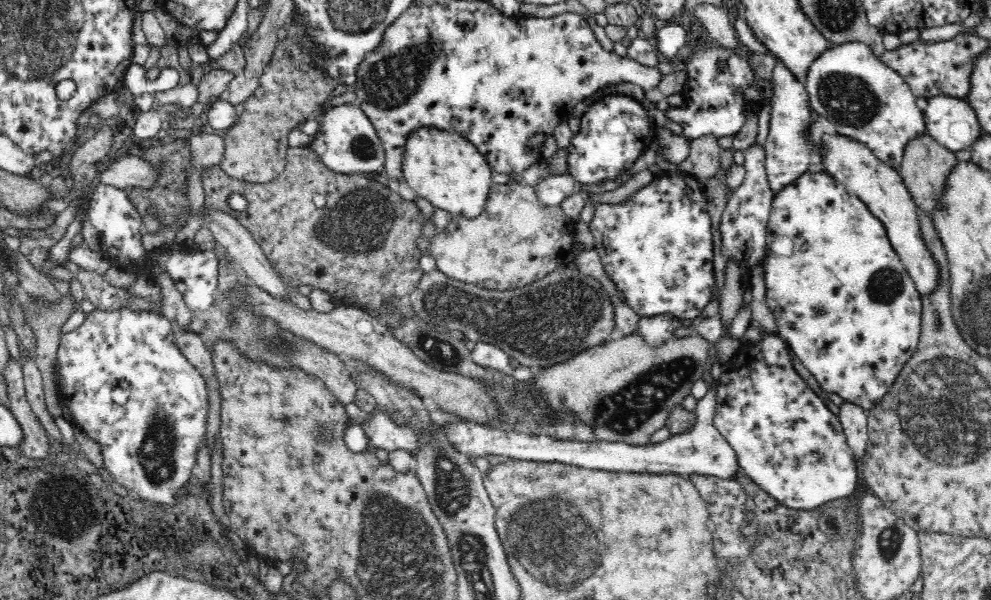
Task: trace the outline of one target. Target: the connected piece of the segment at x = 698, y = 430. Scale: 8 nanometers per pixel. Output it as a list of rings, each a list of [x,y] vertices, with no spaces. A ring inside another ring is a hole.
[[[718,382],[708,385],[706,395],[697,400],[697,407],[693,410],[695,422],[690,432],[671,435],[661,442],[651,442],[642,446],[632,446],[624,442],[557,440],[542,431],[532,434],[506,429],[500,426],[482,426],[474,421],[463,419],[462,422],[450,422],[443,428],[450,443],[461,453],[486,456],[498,454],[502,458],[536,461],[561,462],[562,464],[579,466],[590,470],[605,470],[606,472],[624,472],[626,474],[664,474],[672,473],[683,476],[704,475],[730,479],[740,469],[736,453],[729,442],[716,429],[714,416],[716,414],[716,398],[718,398]]]

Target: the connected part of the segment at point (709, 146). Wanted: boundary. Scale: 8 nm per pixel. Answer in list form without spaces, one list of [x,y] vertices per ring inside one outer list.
[[[705,134],[691,141],[690,156],[679,165],[687,176],[697,180],[707,179],[720,168],[718,135]]]

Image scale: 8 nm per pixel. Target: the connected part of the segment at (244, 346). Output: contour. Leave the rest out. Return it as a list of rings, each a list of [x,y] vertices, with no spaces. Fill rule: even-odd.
[[[216,243],[212,249],[217,255],[219,266],[218,291],[211,306],[210,311],[204,318],[206,326],[199,332],[202,344],[212,357],[214,346],[218,342],[229,342],[249,362],[265,362],[268,366],[280,368],[297,368],[303,370],[310,376],[319,378],[328,392],[342,406],[350,404],[355,399],[358,386],[351,378],[351,373],[344,364],[344,358],[336,353],[330,352],[324,347],[320,347],[308,338],[297,336],[285,330],[280,323],[270,319],[268,315],[256,313],[247,292],[247,276],[242,277],[242,272],[238,272],[235,261],[232,260],[225,249]]]

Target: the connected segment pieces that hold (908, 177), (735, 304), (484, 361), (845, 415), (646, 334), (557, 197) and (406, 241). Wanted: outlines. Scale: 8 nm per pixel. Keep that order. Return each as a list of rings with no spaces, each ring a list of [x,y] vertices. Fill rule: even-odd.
[[[927,132],[917,134],[917,137],[910,140],[905,146],[902,160],[896,170],[901,174],[907,191],[916,203],[916,215],[919,223],[931,216],[932,209],[937,205],[938,198],[941,197],[949,170],[957,162],[954,152],[938,144]]]
[[[726,262],[726,283],[721,290],[721,299],[719,300],[719,315],[723,330],[730,326],[732,319],[740,312],[740,308],[743,306],[744,291],[738,266],[733,262]]]
[[[476,342],[474,348],[469,350],[471,359],[484,368],[493,368],[506,376],[512,376],[518,381],[529,381],[532,376],[532,368],[520,369],[510,365],[511,356],[500,347],[484,342]]]
[[[843,402],[839,405],[836,415],[842,425],[849,447],[856,454],[855,456],[862,458],[869,441],[868,412],[851,402]]]
[[[664,313],[653,317],[640,317],[632,335],[642,337],[648,348],[660,348],[676,339],[676,332],[683,328],[684,321],[673,314]]]
[[[572,174],[566,176],[547,175],[538,179],[532,187],[542,206],[558,206],[568,195],[578,190],[577,185],[578,182]]]
[[[289,147],[286,156],[286,168],[282,174],[279,174],[273,181],[264,184],[246,183],[244,181],[236,180],[235,178],[227,177],[219,166],[212,166],[206,168],[202,172],[201,182],[204,189],[204,208],[203,212],[210,207],[222,210],[235,216],[248,231],[254,236],[254,239],[262,246],[266,257],[273,265],[276,271],[281,272],[284,278],[284,283],[290,288],[297,289],[301,286],[312,285],[314,289],[319,289],[328,292],[332,295],[332,299],[338,304],[346,304],[356,308],[364,307],[365,310],[374,310],[378,305],[383,303],[383,298],[388,295],[396,295],[406,299],[418,286],[419,279],[422,278],[423,271],[419,269],[419,259],[422,253],[418,250],[418,237],[420,236],[420,226],[424,221],[425,214],[418,208],[414,201],[406,200],[396,187],[392,185],[386,186],[381,184],[376,179],[364,177],[363,174],[352,173],[342,174],[330,170],[319,158],[318,154],[309,147],[305,148],[292,148]],[[232,194],[241,194],[246,199],[246,208],[244,210],[235,210],[230,205],[230,196]]]

